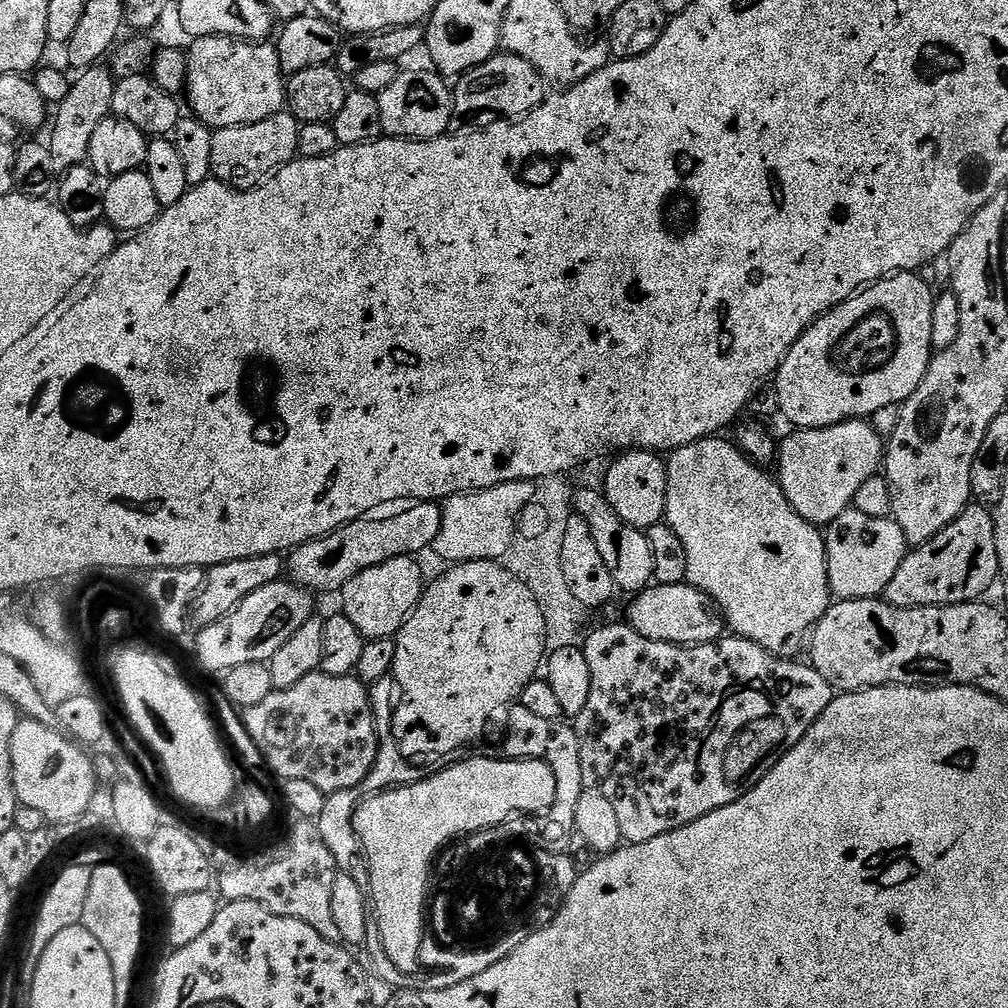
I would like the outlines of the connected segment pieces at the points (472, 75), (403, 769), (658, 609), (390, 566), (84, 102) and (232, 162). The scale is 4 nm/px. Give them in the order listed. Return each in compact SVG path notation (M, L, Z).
M512 52L491 56L455 81L452 93L453 117L472 116L475 112L493 112L496 118L519 118L533 112L546 99L546 81L540 71Z
M380 718L376 721L376 738L378 742L378 752L376 761L366 774L366 778L361 782L359 788L350 790L338 790L325 795L322 814L318 821L318 827L322 834L322 842L326 842L330 854L334 854L334 862L337 869L344 870L349 867L348 860L360 860L362 849L360 841L354 838L352 830L352 819L356 813L356 808L361 800L366 796L371 796L378 792L386 792L390 788L403 788L406 784L416 784L422 778L422 772L415 768L413 761L409 757L403 756L398 750L396 739L392 737L392 721L388 718Z
M687 582L649 586L633 600L636 601L628 608L627 623L632 625L635 632L651 640L685 646L710 644L713 640L721 639L726 628L712 601Z
M399 556L382 562L378 566L370 566L362 570L352 581L344 585L342 615L350 618L354 626L358 626L365 641L395 637L401 626L411 616L412 611L416 609L416 603L424 595L426 587L424 572L415 564L416 562L411 556Z
M97 66L83 69L77 76L80 77L72 80L70 94L66 94L66 98L62 98L62 102L55 109L54 119L51 121L52 140L47 141L50 154L54 158L54 166L60 174L87 161L90 138L98 127L98 122L112 116L116 80L111 71L107 67Z
M281 110L262 122L215 129L212 133L214 143L210 153L212 176L227 188L259 188L279 168L284 168L297 159L300 125L300 121L294 119L291 112Z

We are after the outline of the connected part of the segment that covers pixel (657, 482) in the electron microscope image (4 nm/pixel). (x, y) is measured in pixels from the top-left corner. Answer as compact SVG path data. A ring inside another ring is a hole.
M629 450L617 455L612 465L608 464L603 475L602 491L610 502L614 514L622 518L630 526L647 530L661 523L665 519L664 507L666 506L666 490L668 489L668 466L657 453L645 452L643 450Z

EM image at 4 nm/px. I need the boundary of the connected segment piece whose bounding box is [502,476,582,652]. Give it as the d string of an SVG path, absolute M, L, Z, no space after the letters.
M550 476L537 483L534 502L544 506L550 517L553 517L548 532L541 538L528 540L517 537L512 541L511 548L503 558L503 565L510 574L513 574L534 596L534 602L546 621L547 642L545 649L548 652L564 649L566 646L577 645L580 632L580 615L582 610L566 583L566 576L562 572L561 546L563 535L566 534L574 510L574 490L561 476Z

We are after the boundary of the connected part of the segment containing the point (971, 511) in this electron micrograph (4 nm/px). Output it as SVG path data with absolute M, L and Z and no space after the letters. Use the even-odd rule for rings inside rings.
M969 506L964 513L950 526L946 526L937 536L930 538L930 542L913 547L907 553L904 561L885 586L882 593L896 608L929 608L941 604L967 604L981 599L983 592L992 588L992 583L997 583L1000 575L1000 563L998 562L998 546L996 545L996 522L993 513L984 506Z

